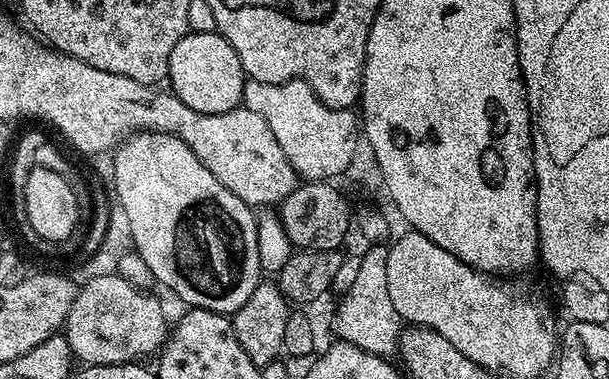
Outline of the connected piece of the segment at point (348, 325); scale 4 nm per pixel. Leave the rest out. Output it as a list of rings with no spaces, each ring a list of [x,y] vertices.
[[[385,243],[369,245],[361,255],[361,264],[355,281],[339,299],[334,328],[341,341],[352,343],[362,351],[378,357],[390,358],[397,353],[402,321],[392,305],[388,293],[387,252]]]

